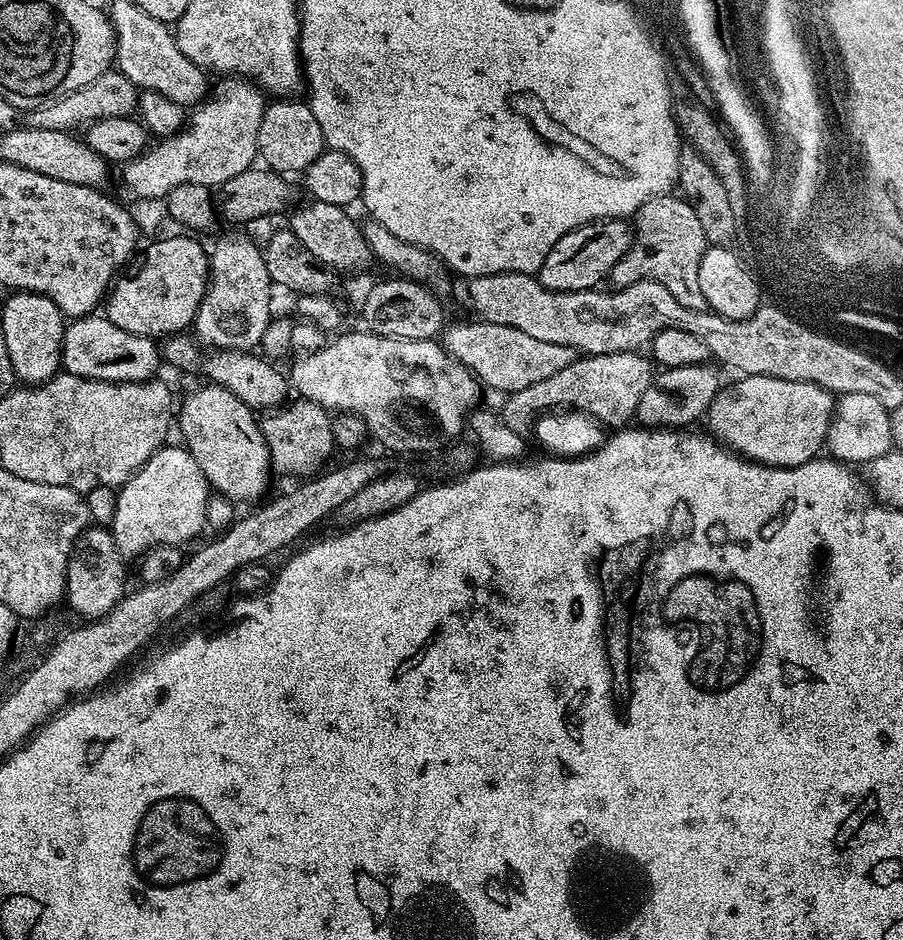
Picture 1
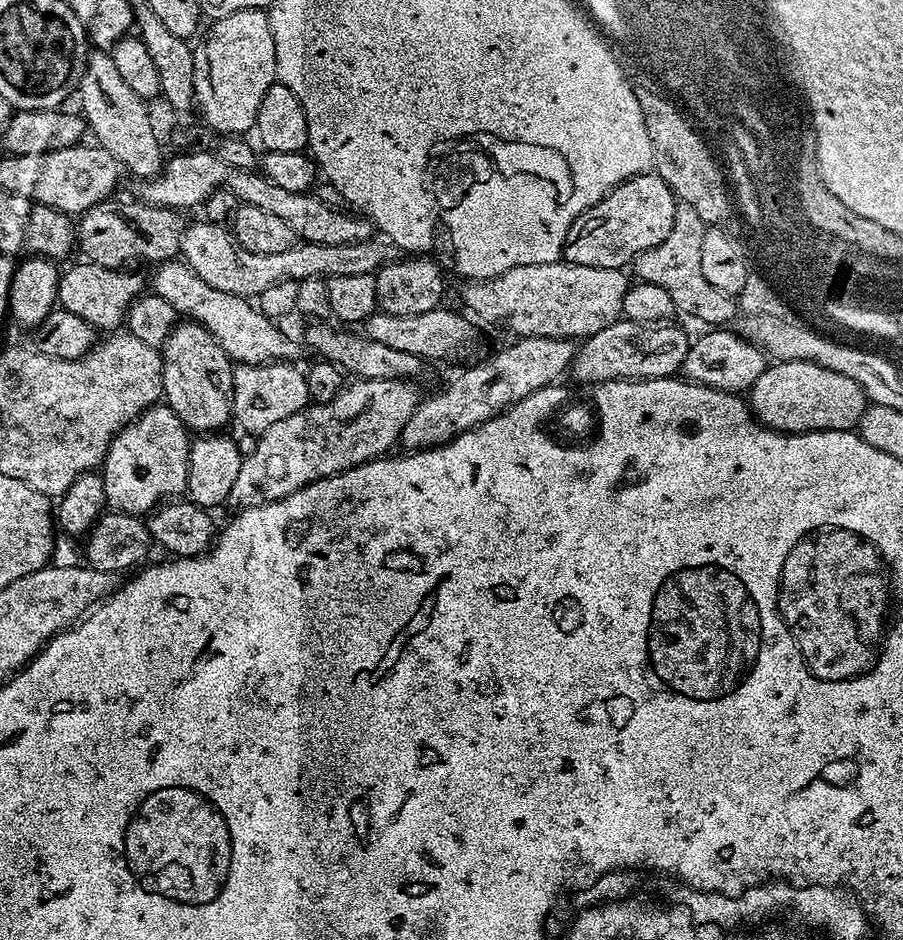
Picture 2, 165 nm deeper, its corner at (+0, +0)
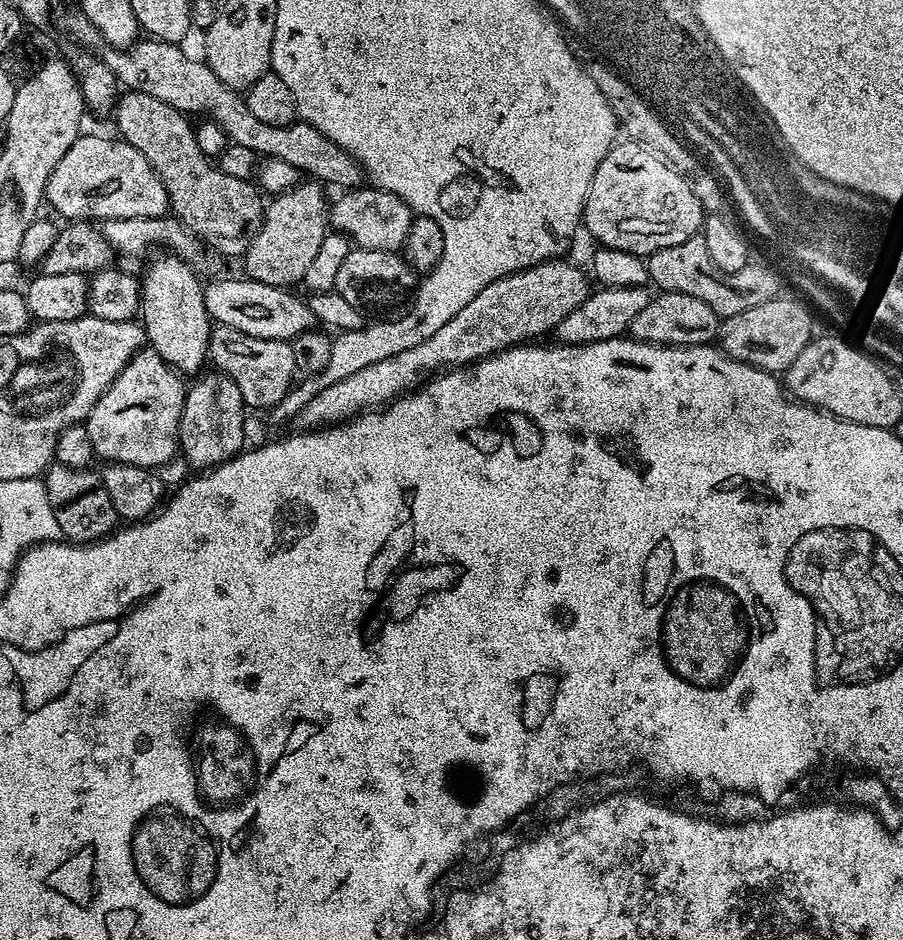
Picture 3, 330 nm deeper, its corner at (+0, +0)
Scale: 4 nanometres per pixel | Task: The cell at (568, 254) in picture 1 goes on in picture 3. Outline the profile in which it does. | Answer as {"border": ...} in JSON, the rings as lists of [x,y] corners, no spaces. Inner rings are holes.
{"border":[[[624,138],[613,143],[606,158],[602,158],[596,168],[584,203],[582,224],[585,229],[588,227],[588,232],[597,240],[597,245],[626,250],[635,256],[647,258],[666,246],[678,246],[678,242],[686,242],[697,235],[703,229],[705,215],[703,204],[695,196],[691,183],[680,172],[655,159],[650,150],[638,141]]]}

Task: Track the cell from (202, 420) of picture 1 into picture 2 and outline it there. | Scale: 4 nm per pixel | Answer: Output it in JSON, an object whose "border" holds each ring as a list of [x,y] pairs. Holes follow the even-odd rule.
{"border":[[[185,319],[177,323],[172,333],[165,338],[162,355],[163,399],[174,410],[174,414],[178,414],[180,423],[196,434],[223,429],[220,427],[227,420],[233,419],[234,362],[228,357],[226,350],[218,346],[216,339],[201,324]]]}

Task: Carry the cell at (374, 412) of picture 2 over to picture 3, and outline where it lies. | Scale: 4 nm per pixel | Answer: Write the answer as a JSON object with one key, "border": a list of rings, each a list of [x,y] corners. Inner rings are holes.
{"border":[[[564,258],[547,260],[490,282],[486,290],[474,294],[474,298],[470,298],[470,302],[466,302],[466,306],[462,306],[462,310],[458,310],[446,326],[441,326],[432,337],[426,338],[426,342],[418,342],[418,346],[402,350],[402,354],[394,358],[374,362],[374,366],[366,366],[358,370],[358,374],[350,374],[350,378],[342,378],[342,382],[334,382],[314,394],[314,398],[302,406],[299,427],[315,430],[351,420],[361,412],[375,410],[391,404],[398,396],[408,395],[417,385],[441,370],[475,364],[495,352],[535,341],[543,337],[540,336],[543,332],[555,333],[558,322],[562,322],[574,306],[582,306],[590,291],[589,273],[566,261]]]}

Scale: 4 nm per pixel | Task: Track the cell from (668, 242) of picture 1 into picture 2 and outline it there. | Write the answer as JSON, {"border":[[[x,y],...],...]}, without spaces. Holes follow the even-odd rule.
{"border":[[[677,203],[676,213],[674,214],[674,226],[670,234],[658,246],[648,248],[645,252],[640,253],[634,261],[634,269],[641,281],[654,286],[662,286],[666,294],[670,294],[673,309],[677,313],[685,312],[688,316],[693,316],[696,320],[701,320],[704,326],[728,326],[731,320],[738,316],[738,304],[733,297],[728,296],[722,290],[715,286],[710,286],[706,274],[702,274],[702,238],[706,225],[702,218],[698,216],[697,210],[694,210],[688,203]]]}

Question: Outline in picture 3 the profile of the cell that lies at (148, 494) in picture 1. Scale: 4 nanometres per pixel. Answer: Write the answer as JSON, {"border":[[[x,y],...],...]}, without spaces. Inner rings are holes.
{"border":[[[151,346],[137,352],[131,362],[120,371],[118,378],[114,378],[114,382],[102,394],[102,398],[94,402],[88,415],[86,427],[96,456],[104,462],[116,461],[153,470],[163,469],[165,464],[177,459],[180,443],[178,426],[182,418],[185,391],[185,377],[175,368],[171,368]]]}

